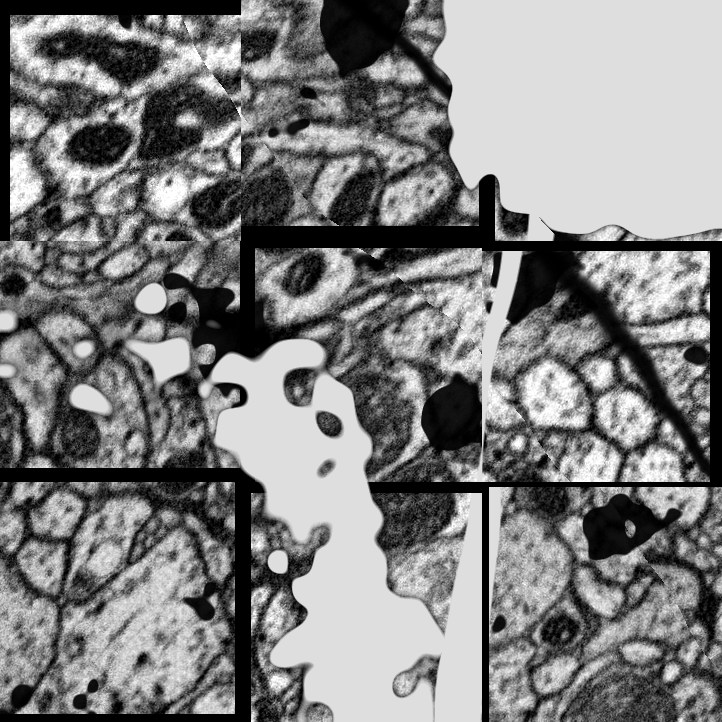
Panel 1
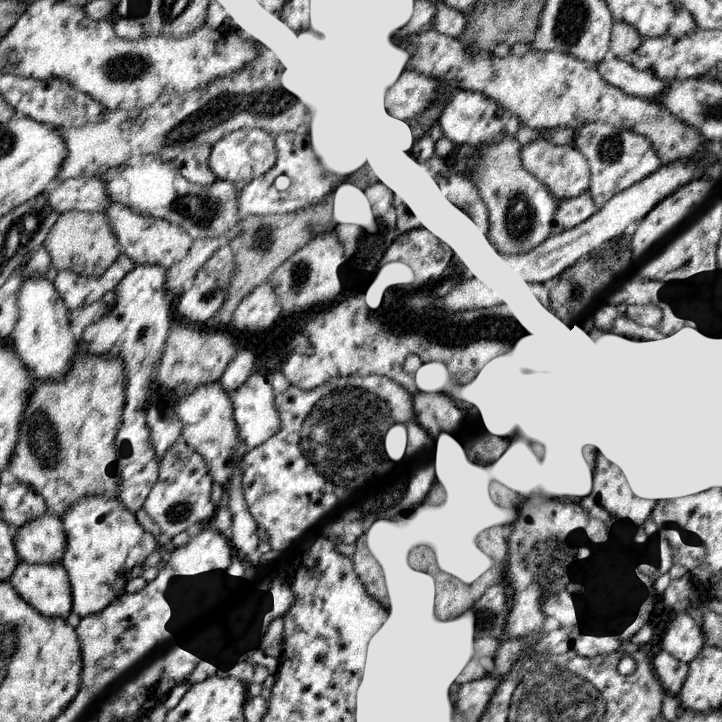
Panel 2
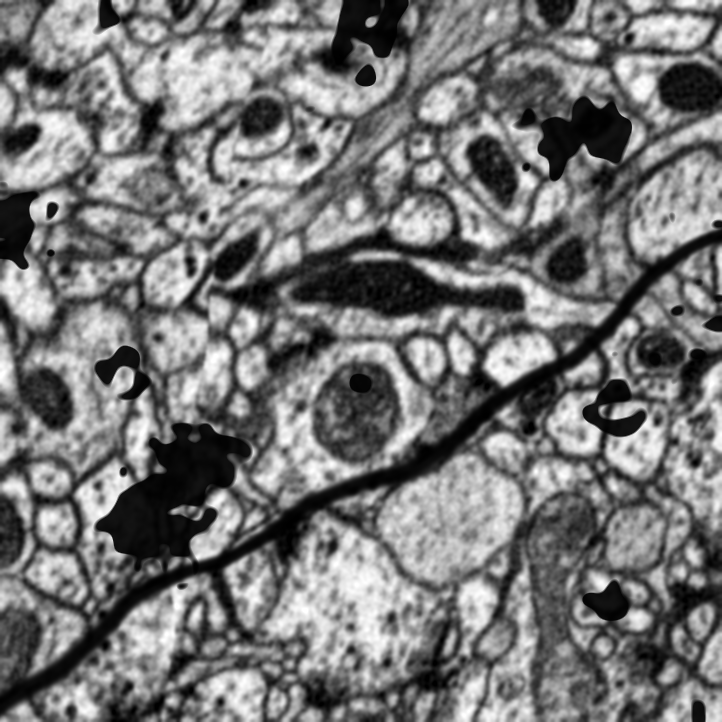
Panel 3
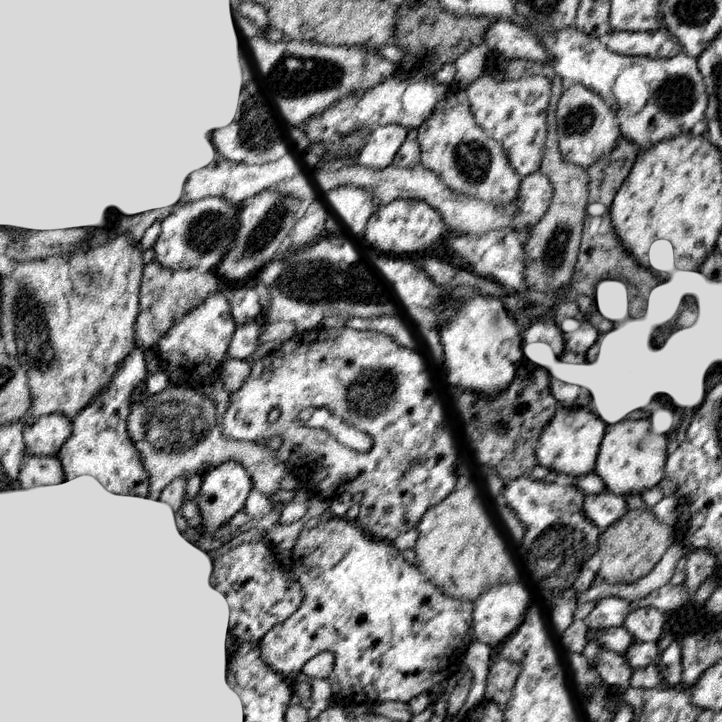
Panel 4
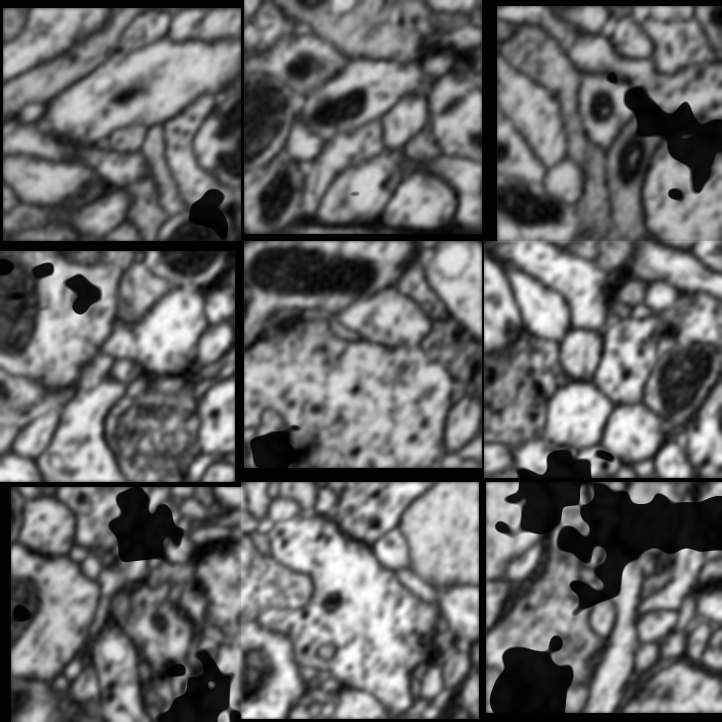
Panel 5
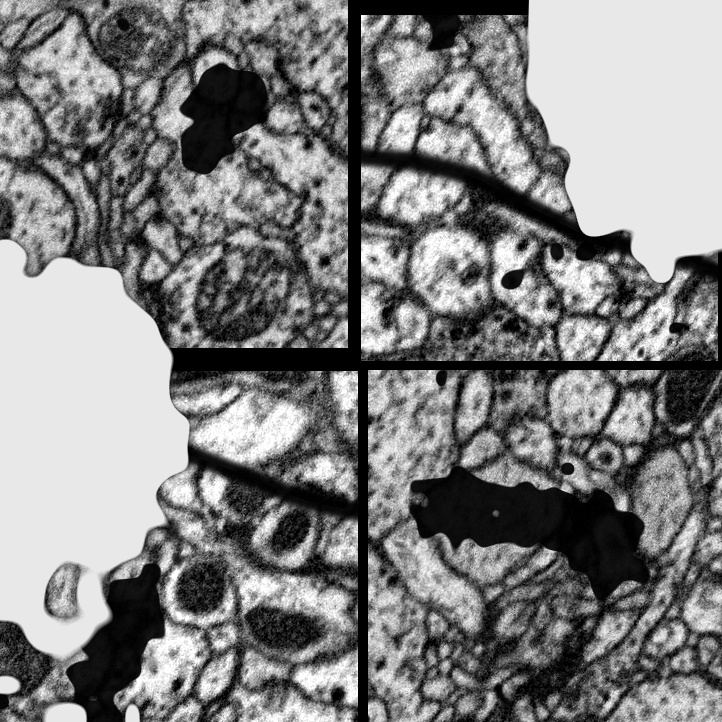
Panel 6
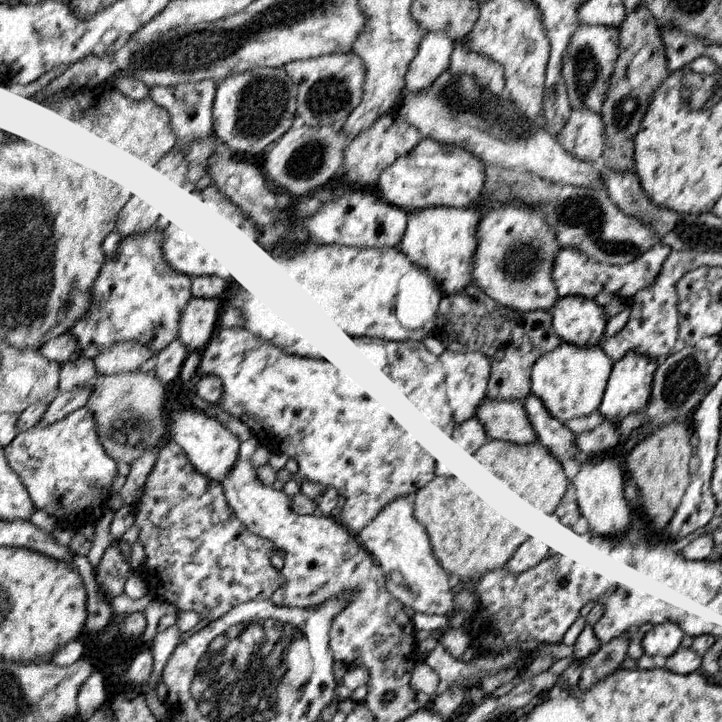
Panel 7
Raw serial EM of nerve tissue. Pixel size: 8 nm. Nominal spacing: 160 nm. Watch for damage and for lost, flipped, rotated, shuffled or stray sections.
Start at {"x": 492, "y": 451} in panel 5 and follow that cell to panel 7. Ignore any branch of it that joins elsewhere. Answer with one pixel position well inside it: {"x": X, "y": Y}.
{"x": 470, "y": 435}

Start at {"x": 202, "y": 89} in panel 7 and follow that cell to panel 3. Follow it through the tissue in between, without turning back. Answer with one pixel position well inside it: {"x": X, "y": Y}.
{"x": 212, "y": 207}

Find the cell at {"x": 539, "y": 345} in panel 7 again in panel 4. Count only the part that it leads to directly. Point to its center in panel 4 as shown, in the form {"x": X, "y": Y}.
{"x": 502, "y": 430}

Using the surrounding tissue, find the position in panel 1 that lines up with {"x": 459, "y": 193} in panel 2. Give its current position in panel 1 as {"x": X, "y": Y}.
{"x": 431, "y": 152}

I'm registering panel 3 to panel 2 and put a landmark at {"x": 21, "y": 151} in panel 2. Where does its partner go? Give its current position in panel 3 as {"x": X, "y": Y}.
{"x": 31, "y": 155}

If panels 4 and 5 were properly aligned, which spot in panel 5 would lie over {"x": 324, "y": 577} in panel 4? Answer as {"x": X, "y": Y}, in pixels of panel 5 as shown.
{"x": 310, "y": 579}

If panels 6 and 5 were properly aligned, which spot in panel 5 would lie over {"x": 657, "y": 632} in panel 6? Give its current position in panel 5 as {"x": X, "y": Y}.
{"x": 652, "y": 620}

